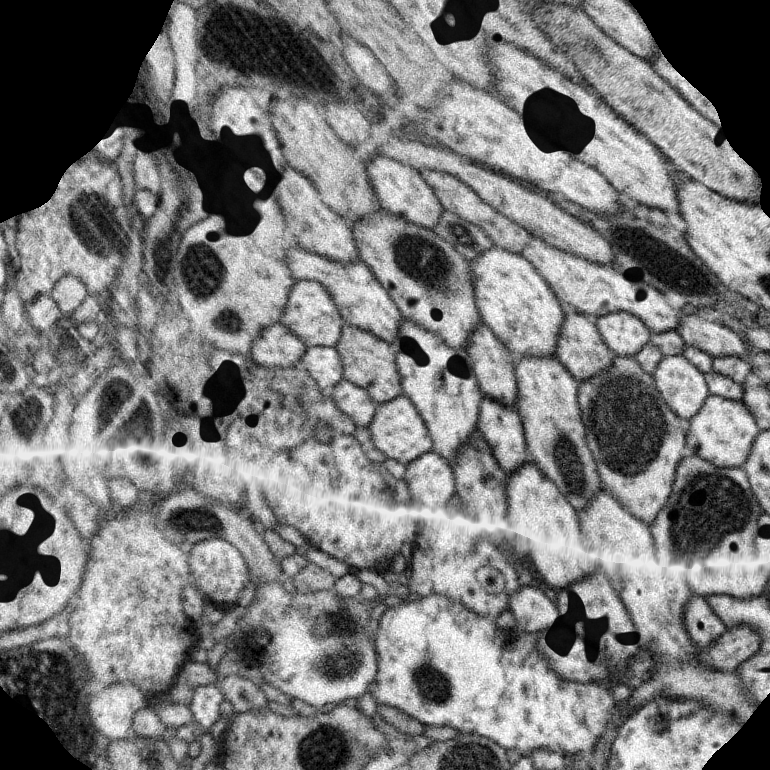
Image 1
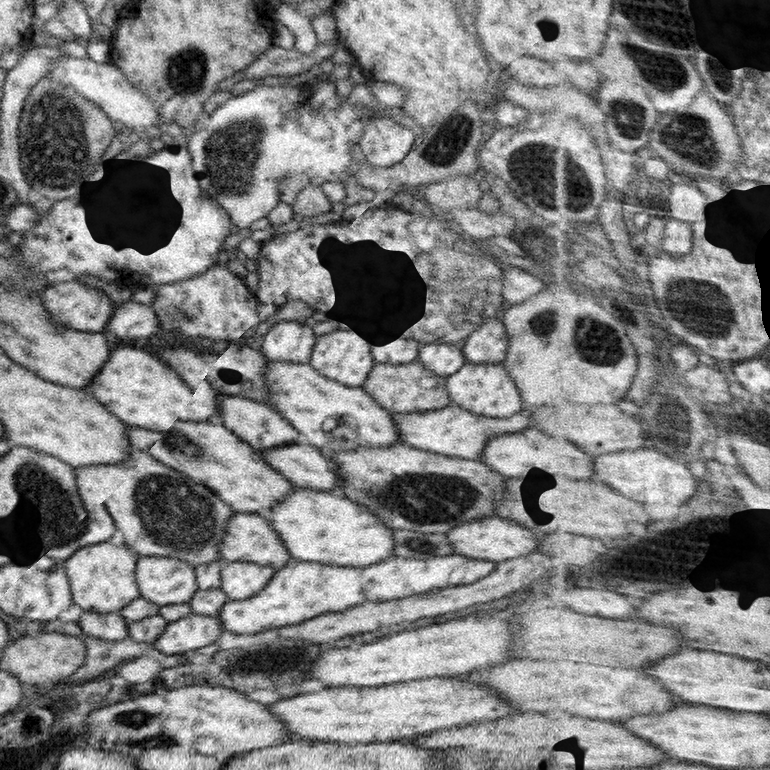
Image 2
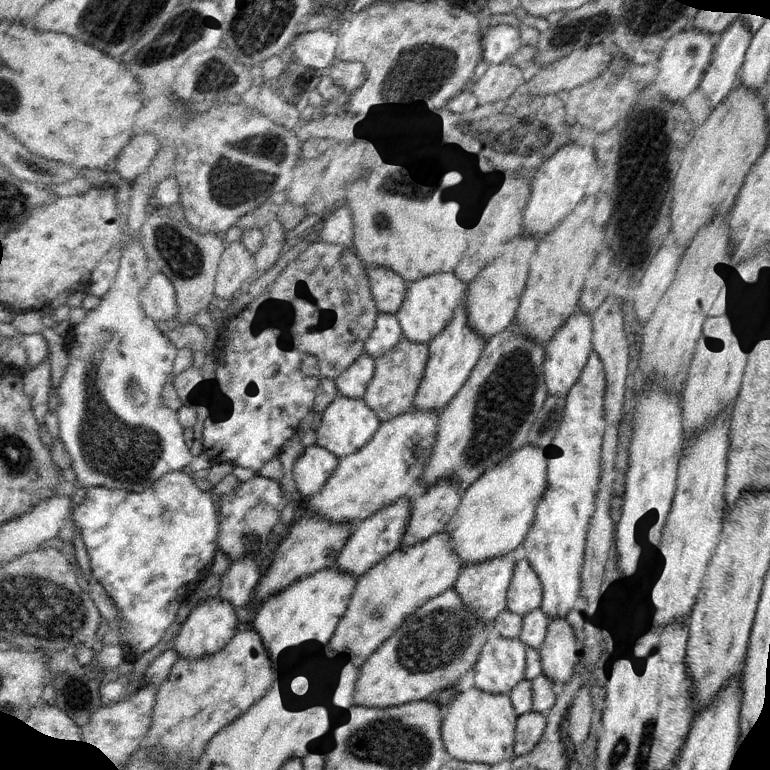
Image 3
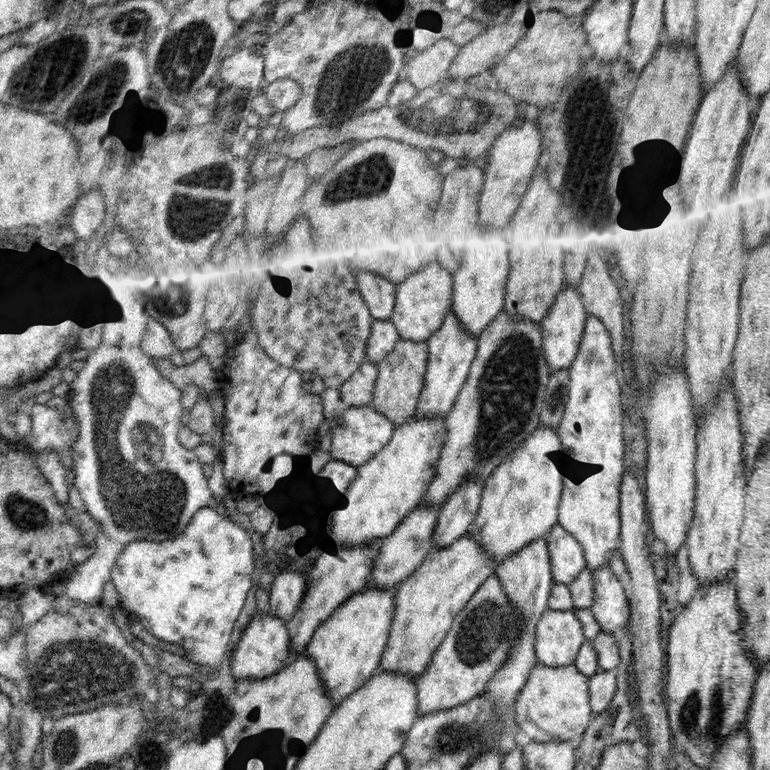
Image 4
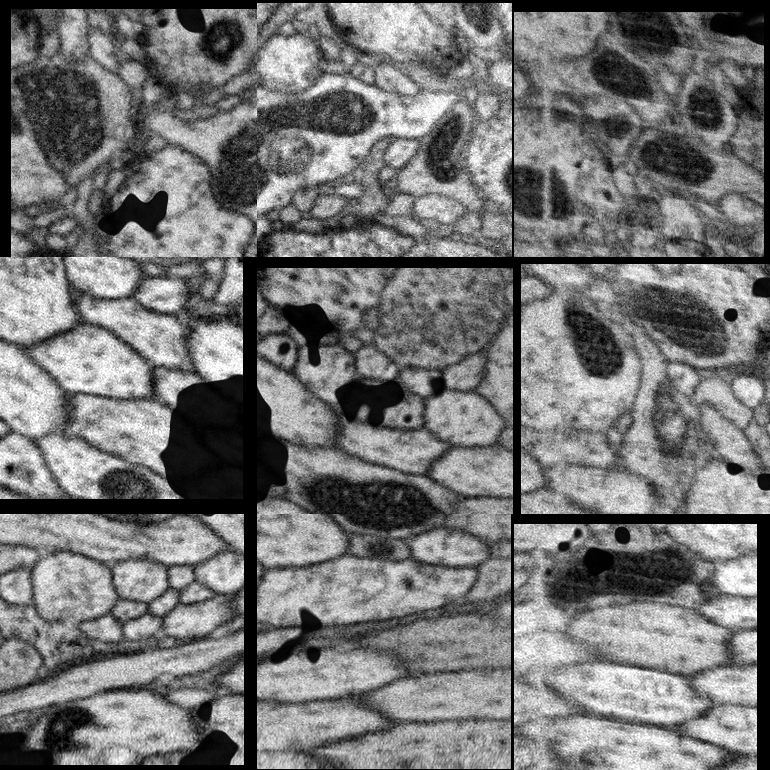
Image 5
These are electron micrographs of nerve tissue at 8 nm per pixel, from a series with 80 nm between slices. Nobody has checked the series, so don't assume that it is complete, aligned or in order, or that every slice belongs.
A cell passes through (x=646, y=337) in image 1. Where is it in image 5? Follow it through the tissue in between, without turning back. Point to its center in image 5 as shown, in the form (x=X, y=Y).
(x=230, y=571)

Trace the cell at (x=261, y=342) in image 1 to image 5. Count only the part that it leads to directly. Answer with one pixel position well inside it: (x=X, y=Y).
(x=466, y=377)

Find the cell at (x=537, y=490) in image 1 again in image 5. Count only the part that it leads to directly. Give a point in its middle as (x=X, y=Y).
(x=91, y=361)

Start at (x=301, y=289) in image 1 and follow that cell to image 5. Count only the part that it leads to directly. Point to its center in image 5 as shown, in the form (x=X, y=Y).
(x=460, y=419)

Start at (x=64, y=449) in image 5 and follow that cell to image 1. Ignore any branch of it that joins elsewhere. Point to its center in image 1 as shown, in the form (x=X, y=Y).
(x=637, y=440)

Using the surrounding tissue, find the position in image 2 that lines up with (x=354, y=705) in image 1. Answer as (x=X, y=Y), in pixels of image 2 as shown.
(x=191, y=131)

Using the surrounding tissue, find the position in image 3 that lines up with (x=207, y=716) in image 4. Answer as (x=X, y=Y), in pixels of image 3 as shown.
(x=139, y=674)

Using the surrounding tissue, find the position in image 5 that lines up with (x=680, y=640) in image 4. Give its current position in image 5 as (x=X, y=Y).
(x=157, y=700)

